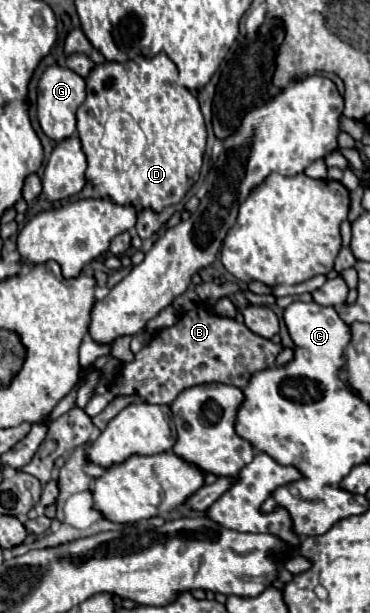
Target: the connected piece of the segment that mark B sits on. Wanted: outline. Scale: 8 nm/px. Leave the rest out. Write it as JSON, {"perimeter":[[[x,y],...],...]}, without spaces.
{"perimeter":[[[195,307],[181,313],[175,325],[161,329],[139,353],[135,353],[135,359],[121,367],[119,377],[107,389],[107,393],[91,397],[85,413],[95,417],[113,399],[123,395],[137,395],[145,403],[171,405],[181,391],[203,383],[227,383],[245,389],[255,373],[275,365],[275,357],[281,351],[281,343],[257,337],[243,323],[219,317],[207,307]]]}

